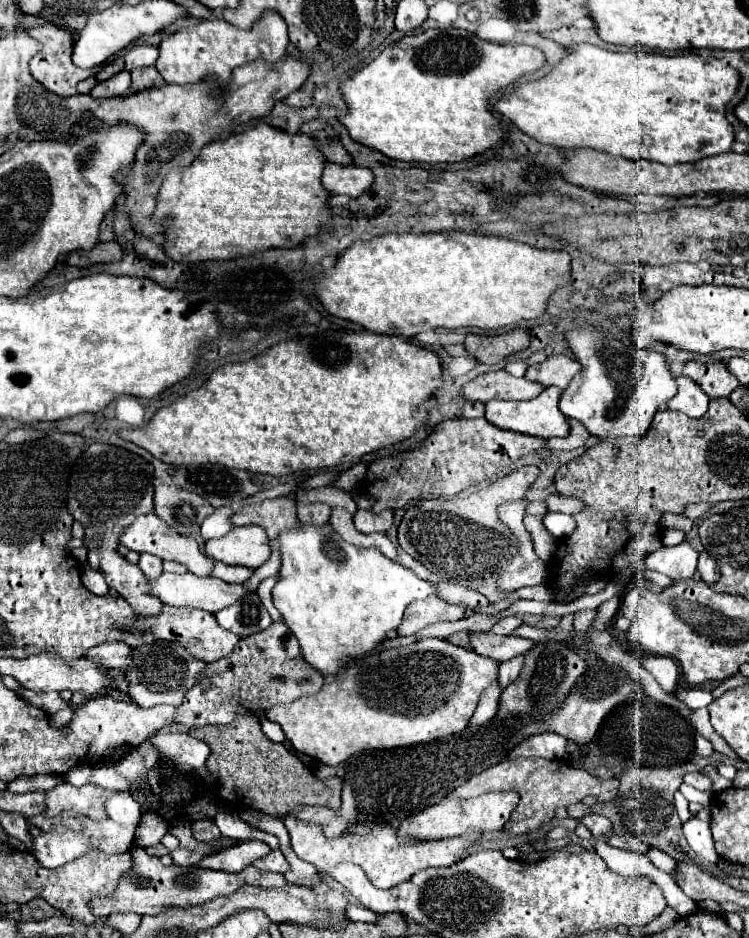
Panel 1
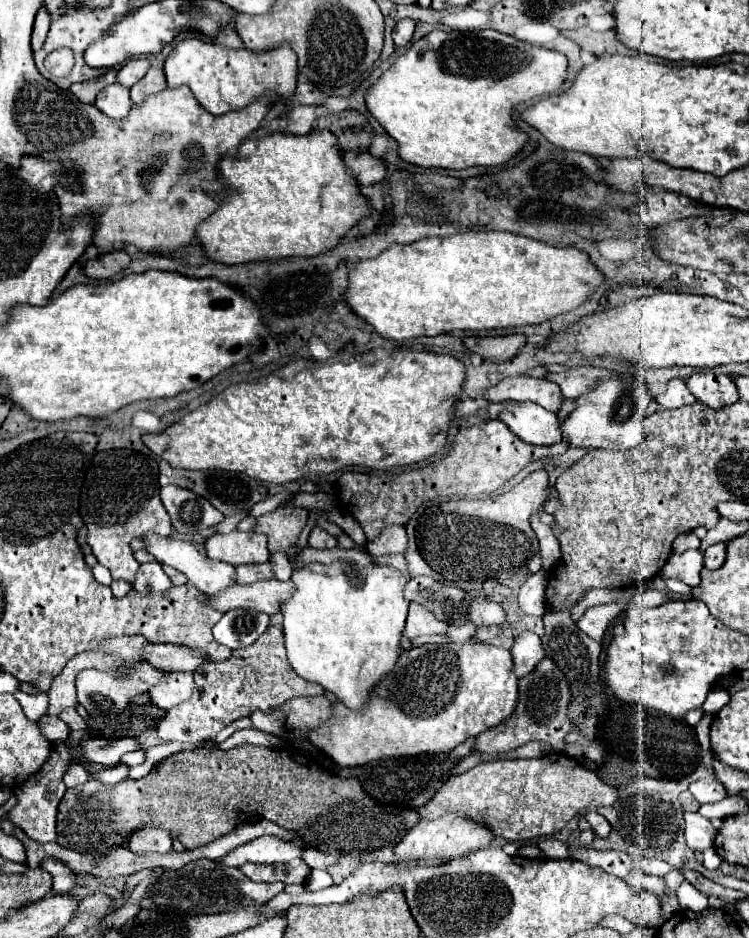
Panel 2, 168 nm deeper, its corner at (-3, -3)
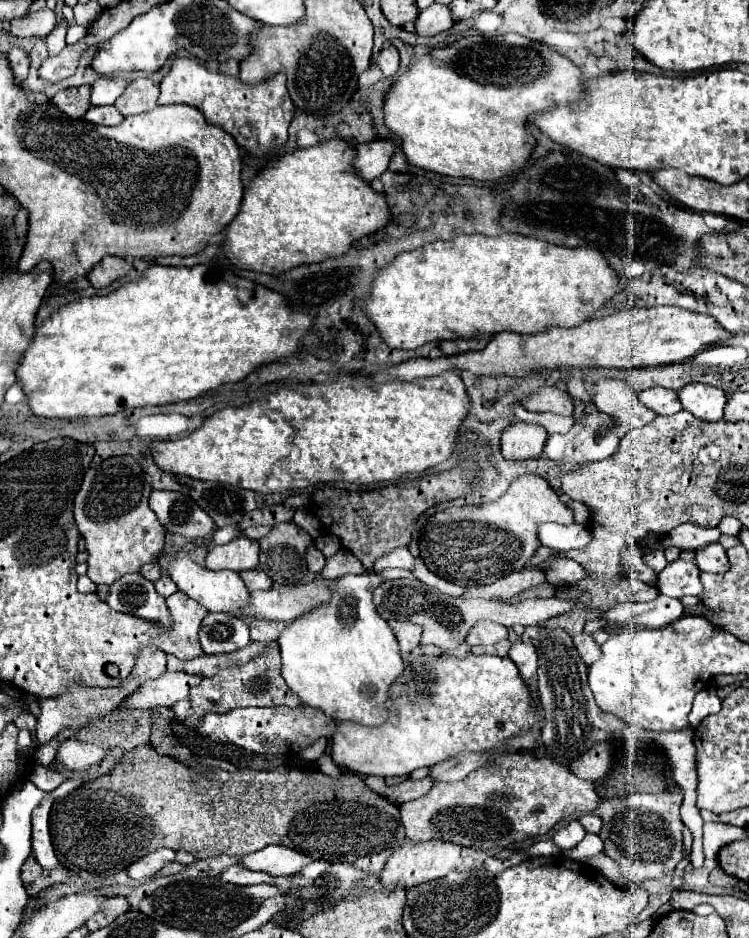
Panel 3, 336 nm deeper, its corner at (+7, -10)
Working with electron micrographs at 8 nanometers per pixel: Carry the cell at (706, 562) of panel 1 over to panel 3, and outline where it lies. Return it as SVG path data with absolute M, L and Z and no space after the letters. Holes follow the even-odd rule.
M712 543L712 545L698 549L696 551L696 565L700 571L706 571L706 573L726 573L730 569L726 551L722 549L720 543Z

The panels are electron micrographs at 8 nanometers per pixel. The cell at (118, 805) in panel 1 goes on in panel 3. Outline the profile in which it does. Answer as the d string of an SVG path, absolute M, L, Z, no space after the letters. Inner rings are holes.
M158 849L146 857L142 857L140 861L132 863L128 867L128 875L136 881L144 881L144 879L150 879L154 877L160 869L164 869L168 863L172 863L176 857L176 851L172 849Z

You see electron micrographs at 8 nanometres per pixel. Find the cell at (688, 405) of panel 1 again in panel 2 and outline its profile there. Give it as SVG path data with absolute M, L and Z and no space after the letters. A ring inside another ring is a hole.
M672 378L668 382L668 388L664 394L656 396L656 402L662 406L662 408L668 408L668 410L676 410L676 408L682 408L686 404L694 404L696 398L690 394L690 390L686 388L686 382L682 378Z

